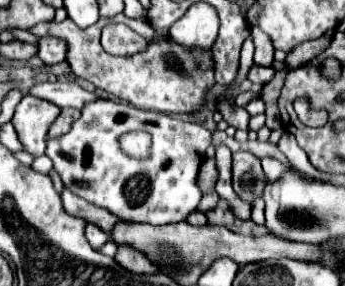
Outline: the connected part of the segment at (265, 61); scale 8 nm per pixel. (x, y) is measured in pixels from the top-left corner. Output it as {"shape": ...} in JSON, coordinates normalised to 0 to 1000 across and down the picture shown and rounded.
{"shape":[[[733,94],[733,101],[728,101],[728,129],[733,129],[733,157],[739,157],[739,199],[733,199],[733,213],[739,213],[745,227],[786,234],[786,220],[791,220],[786,129],[774,129],[751,94]]]}

